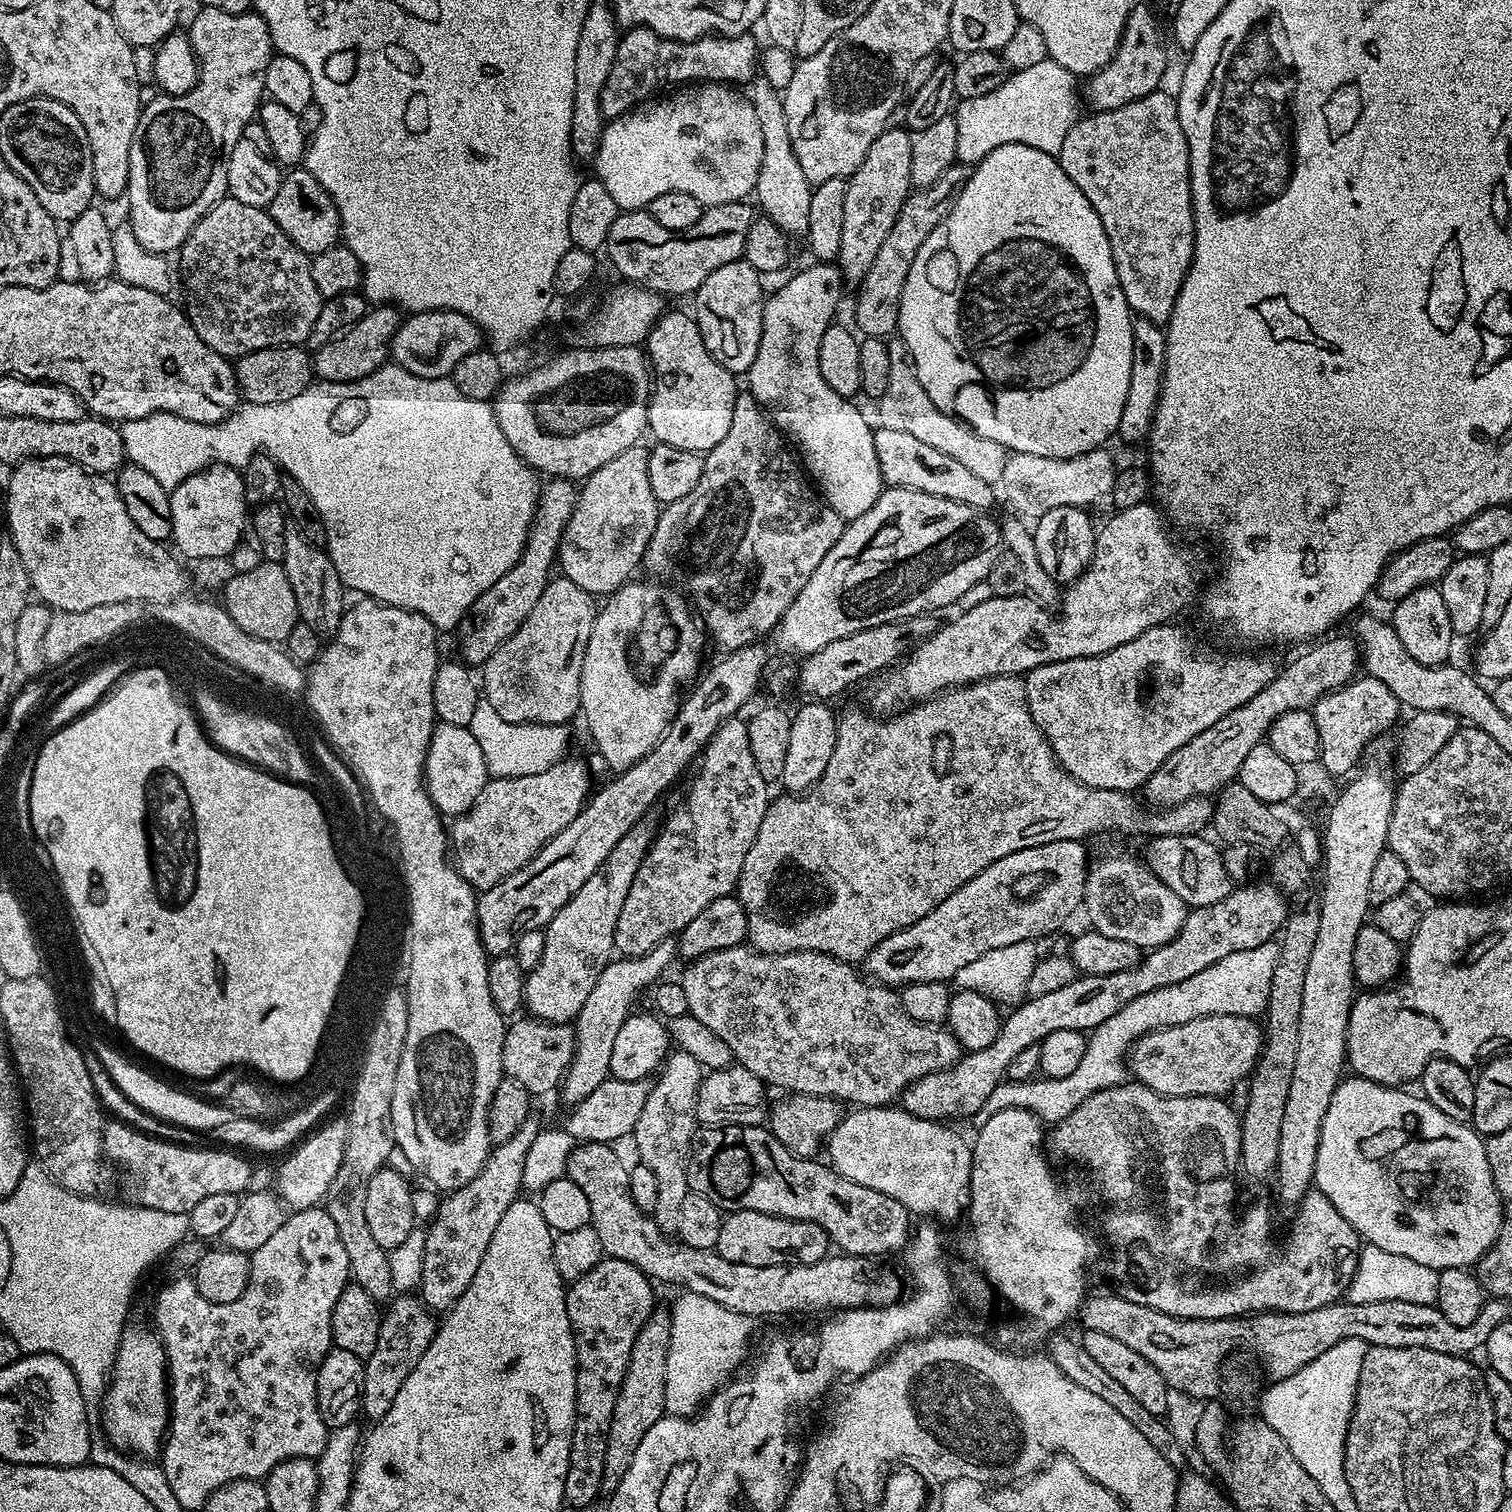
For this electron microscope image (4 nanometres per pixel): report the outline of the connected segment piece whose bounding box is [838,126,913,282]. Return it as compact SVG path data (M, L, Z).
M889 126L882 134L878 134L870 150L866 150L866 158L862 158L862 166L858 166L853 176L847 177L846 206L842 210L842 246L838 257L838 267L845 281L859 282L864 279L868 267L874 262L874 254L878 254L878 246L882 246L886 234L890 234L890 226L894 226L904 205L904 199L913 191L910 178L912 136L903 127L900 128Z

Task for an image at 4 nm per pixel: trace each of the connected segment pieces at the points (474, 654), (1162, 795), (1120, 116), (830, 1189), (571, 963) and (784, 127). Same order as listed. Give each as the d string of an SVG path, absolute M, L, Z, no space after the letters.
M552 478L547 483L541 487L535 503L536 516L532 519L532 529L528 532L527 543L524 544L524 555L513 568L502 574L502 578L498 578L498 582L494 582L494 586L490 586L490 590L482 593L458 621L458 656L469 666L483 666L490 654L494 654L494 650L498 650L498 646L502 646L502 642L506 642L506 638L510 638L510 634L514 634L514 630L518 630L518 626L526 622L526 614L534 610L538 598L542 598L542 590L546 590L548 581L553 579L560 555L562 534L570 522L570 514L574 514L578 488L570 480Z
M1335 636L1313 643L1309 652L1302 653L1285 668L1283 665L1275 678L1258 690L1250 702L1238 706L1238 710L1230 710L1230 714L1226 714L1226 718L1218 718L1210 730L1202 730L1198 738L1190 738L1186 746L1174 750L1174 754L1170 754L1170 758L1166 758L1166 762L1162 762L1162 766L1158 766L1158 770L1154 770L1144 783L1143 799L1153 809L1163 810L1193 800L1195 796L1208 798L1219 793L1221 788L1239 777L1246 754L1250 754L1254 746L1265 743L1270 726L1278 717L1303 708L1311 710L1326 694L1357 679L1362 668L1360 645L1351 637Z
M1164 91L1146 94L1146 98L1138 98L1138 102L1126 102L1126 106L1118 106L1118 110L1081 115L1076 124L1070 126L1066 138L1062 138L1062 150L1058 153L1062 170L1066 170L1070 182L1086 194L1098 218L1102 218L1102 230L1106 230L1114 270L1128 307L1136 316L1161 326L1167 325L1174 302L1178 302L1194 254L1190 150L1178 118L1175 95Z
M726 1124L723 1126L700 1126L697 1127L695 1137L692 1142L692 1154L688 1157L688 1186L693 1192L701 1192L706 1198L710 1198L716 1203L716 1207L725 1213L741 1212L742 1210L758 1210L764 1214L771 1216L781 1216L782 1218L790 1218L791 1220L805 1220L806 1222L814 1222L818 1226L822 1226L822 1230L826 1230L829 1241L833 1245L836 1244L841 1253L849 1256L867 1256L869 1258L880 1258L876 1256L888 1256L891 1252L899 1253L901 1249L907 1245L914 1231L914 1216L901 1202L895 1198L887 1197L886 1194L872 1190L867 1186L859 1185L858 1182L851 1181L850 1178L844 1177L836 1172L836 1169L827 1163L819 1164L819 1159L805 1158L802 1156L793 1156L792 1151L788 1149L782 1142L778 1142L778 1138L767 1127L758 1124Z
M649 814L618 838L614 850L606 854L606 862L590 874L586 882L582 882L582 890L554 914L554 918L549 920L543 929L544 946L542 948L542 962L534 966L524 977L524 1003L525 1009L529 1008L531 1015L538 1020L545 1020L551 1024L572 1024L576 1015L582 1010L582 1005L586 1003L586 998L590 990L594 990L594 982L606 970L606 966L611 964L616 952L614 934L618 926L618 914L622 914L622 906L626 902L626 894L630 894L630 886L646 858L646 854L652 849L652 844L658 835L658 823L656 824L655 815Z
M756 78L751 81L750 99L754 114L762 130L762 166L758 170L758 182L754 193L755 203L760 203L759 211L787 232L789 237L803 237L810 226L810 198L813 185L809 184L802 166L790 146L790 126L786 122L783 95L768 85L767 80Z

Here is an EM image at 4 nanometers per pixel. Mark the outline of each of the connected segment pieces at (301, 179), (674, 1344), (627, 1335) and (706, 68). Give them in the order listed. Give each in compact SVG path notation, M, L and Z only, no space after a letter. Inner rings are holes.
M296 166L291 169L292 172L283 177L280 182L278 194L274 194L274 202L270 202L267 211L278 222L282 234L290 238L308 257L314 257L322 254L322 250L330 250L341 243L342 233L340 230L340 215L338 206L330 198L326 190L310 174L307 168Z
M693 1292L680 1294L670 1311L672 1330L666 1358L665 1406L673 1416L692 1416L743 1362L754 1320Z
M605 1258L594 1266L586 1274L582 1274L578 1279L571 1281L566 1288L566 1310L570 1318L572 1328L582 1328L582 1340L578 1340L578 1334L574 1334L574 1346L576 1347L576 1421L574 1422L574 1434L572 1435L572 1445L570 1446L570 1466L566 1470L566 1486L564 1487L564 1503L570 1509L588 1508L595 1502L596 1496L601 1495L603 1459L606 1455L607 1432L610 1430L611 1415L614 1414L615 1400L618 1398L623 1379L626 1378L627 1364L630 1362L631 1351L634 1347L635 1339L638 1338L639 1331L643 1324L650 1318L652 1312L657 1307L658 1301L652 1293L653 1281L638 1266L630 1266L630 1262Z
M630 28L621 35L610 78L606 78L606 86L602 86L600 105L605 117L624 116L637 104L643 104L653 94L669 86L684 86L689 82L723 82L729 86L740 86L743 80L751 81L757 72L758 47L752 34L713 34L701 36L699 40L671 40L649 28Z

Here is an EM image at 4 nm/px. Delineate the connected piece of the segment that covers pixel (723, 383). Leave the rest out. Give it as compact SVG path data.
M665 311L650 330L646 355L654 373L652 399L648 401L648 432L666 446L707 454L730 430L737 377L724 369L706 350L695 319L684 312Z

